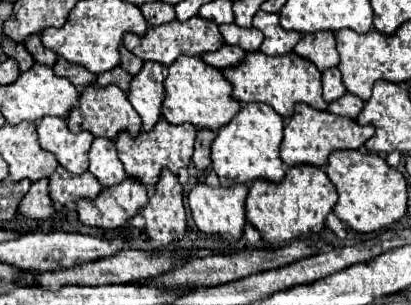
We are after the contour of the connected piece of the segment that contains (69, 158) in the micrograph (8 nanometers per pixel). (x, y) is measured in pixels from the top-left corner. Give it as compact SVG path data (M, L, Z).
M44 118L36 124L42 150L56 156L58 164L72 174L88 170L88 152L94 136L88 132L72 134L64 118Z

